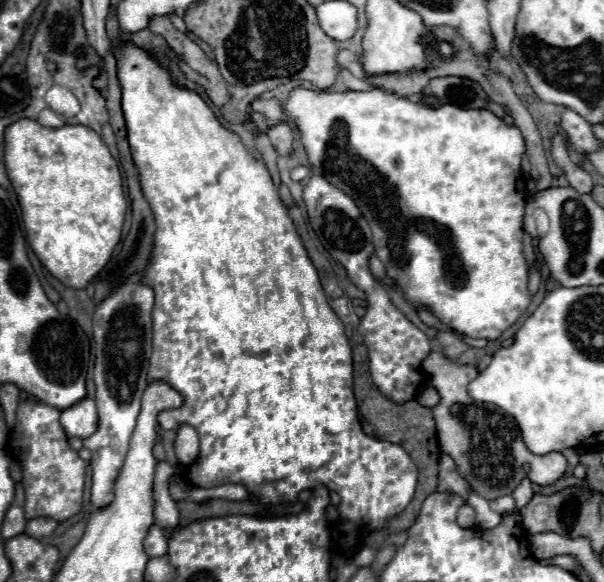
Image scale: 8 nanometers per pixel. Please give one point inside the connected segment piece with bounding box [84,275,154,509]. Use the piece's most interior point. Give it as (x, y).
(122, 324)

